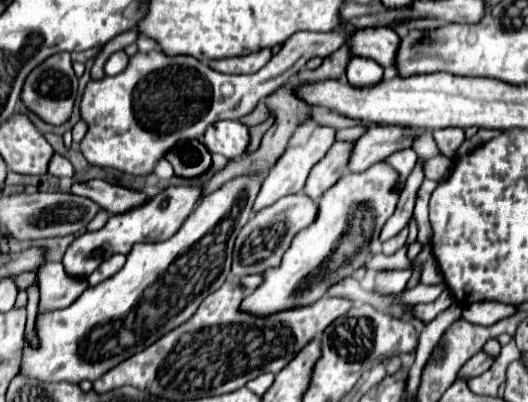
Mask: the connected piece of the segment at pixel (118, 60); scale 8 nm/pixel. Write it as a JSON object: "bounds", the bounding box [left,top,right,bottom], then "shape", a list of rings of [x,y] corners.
{"bounds":[106,51,128,75],"shape":[[[116,51],[108,57],[106,61],[106,75],[116,75],[116,73],[122,73],[126,67],[128,67],[128,55],[124,51]]]}

